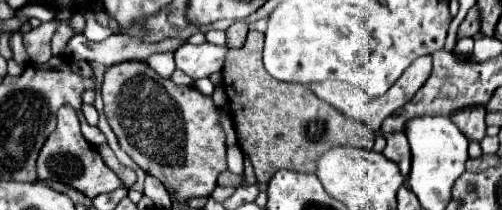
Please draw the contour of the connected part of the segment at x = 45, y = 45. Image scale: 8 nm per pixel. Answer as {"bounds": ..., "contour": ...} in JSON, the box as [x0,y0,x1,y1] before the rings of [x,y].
{"bounds":[24,18,60,64],"contour":[[[54,18],[54,20],[44,22],[38,28],[24,34],[24,46],[26,46],[28,54],[30,54],[30,62],[44,64],[44,62],[50,60],[50,56],[52,56],[50,40],[52,40],[58,24],[60,24],[58,18]]]}

